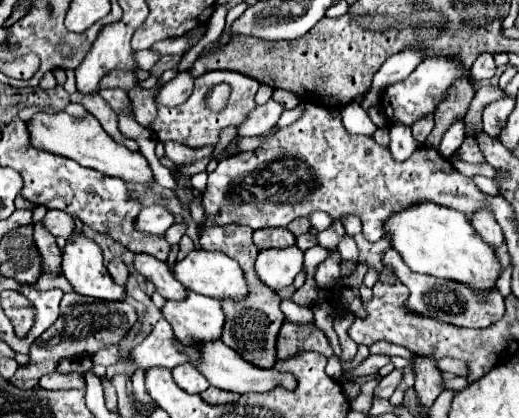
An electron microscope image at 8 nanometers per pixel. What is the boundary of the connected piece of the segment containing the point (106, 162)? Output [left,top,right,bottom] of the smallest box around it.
[28,112,154,186]

